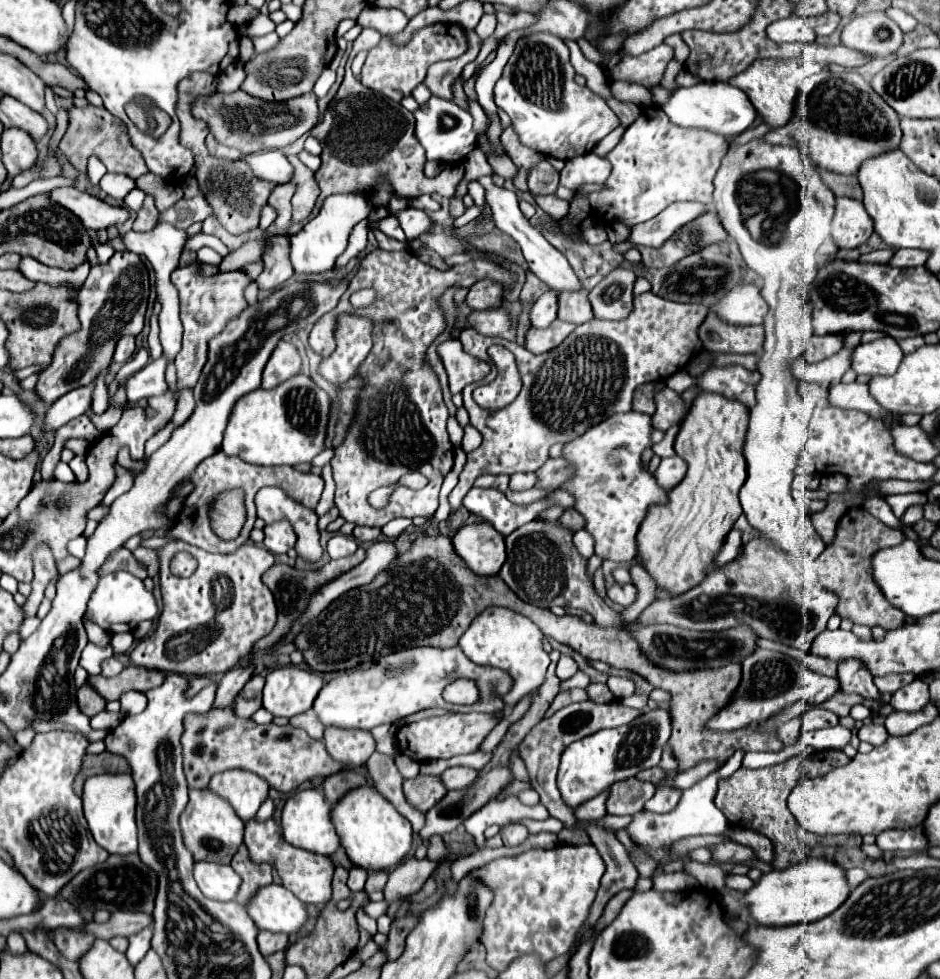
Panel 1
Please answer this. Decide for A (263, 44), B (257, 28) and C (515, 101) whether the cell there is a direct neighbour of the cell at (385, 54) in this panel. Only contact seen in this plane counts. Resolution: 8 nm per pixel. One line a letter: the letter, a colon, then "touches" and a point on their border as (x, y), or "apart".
A: apart
B: apart
C: apart

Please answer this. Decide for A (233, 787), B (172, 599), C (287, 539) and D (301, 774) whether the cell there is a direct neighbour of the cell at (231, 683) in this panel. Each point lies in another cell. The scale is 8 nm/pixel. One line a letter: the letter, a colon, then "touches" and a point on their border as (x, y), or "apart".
A: apart
B: touches (238, 665)
C: apart
D: touches (223, 706)

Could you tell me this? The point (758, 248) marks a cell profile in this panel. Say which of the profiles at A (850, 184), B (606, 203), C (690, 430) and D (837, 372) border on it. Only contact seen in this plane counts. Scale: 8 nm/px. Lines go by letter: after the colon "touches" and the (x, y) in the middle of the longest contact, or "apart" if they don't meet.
A: touches (825, 184)
B: touches (715, 174)
C: touches (746, 463)
D: touches (791, 368)

